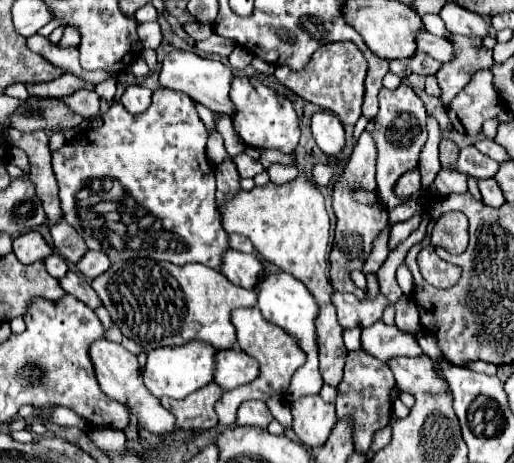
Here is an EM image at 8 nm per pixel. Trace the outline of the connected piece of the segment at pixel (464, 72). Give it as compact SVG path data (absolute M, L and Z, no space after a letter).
M451 35L449 41L455 47L455 61L445 63L443 69L437 73L439 87L443 89L443 105L451 103L451 99L471 81L471 75L475 75L475 71L493 67L491 49L485 49L479 39Z

